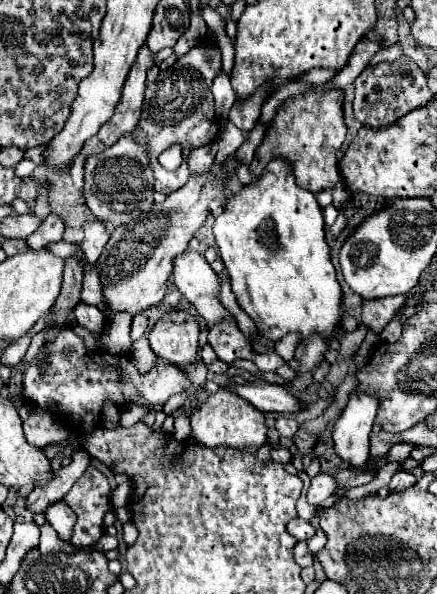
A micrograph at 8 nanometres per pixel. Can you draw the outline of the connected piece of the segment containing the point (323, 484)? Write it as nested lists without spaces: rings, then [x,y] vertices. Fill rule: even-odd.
[[[319,473],[317,477],[311,479],[309,491],[307,491],[307,501],[311,505],[321,505],[329,495],[333,495],[333,491],[337,489],[337,483],[331,475],[327,473]]]

